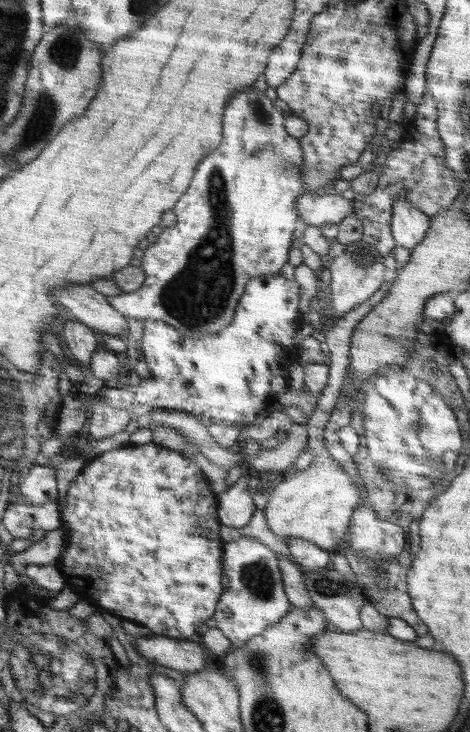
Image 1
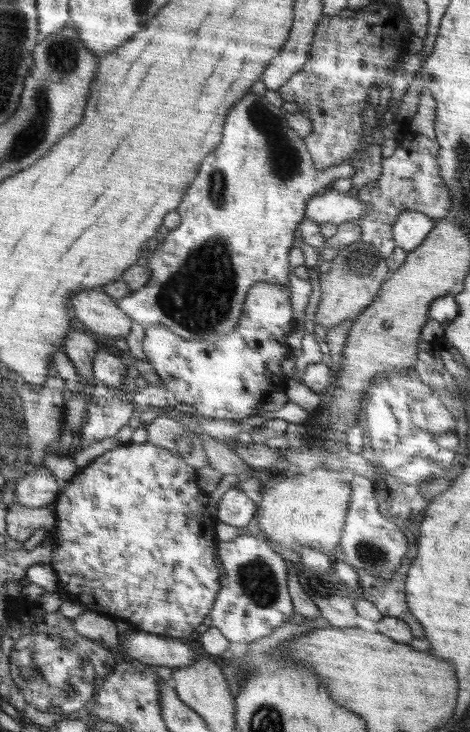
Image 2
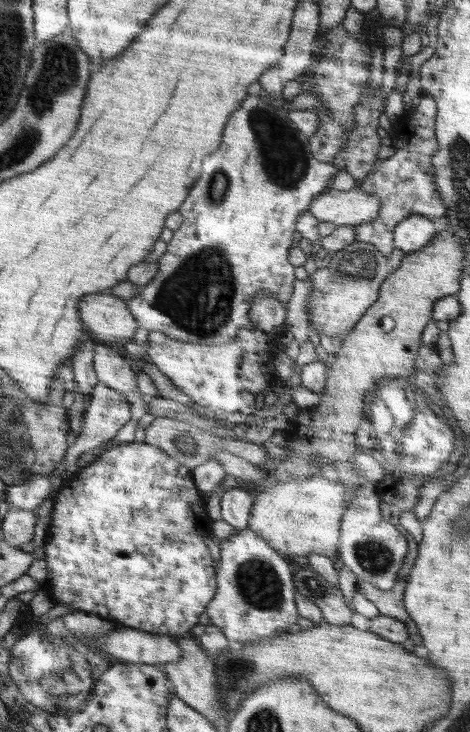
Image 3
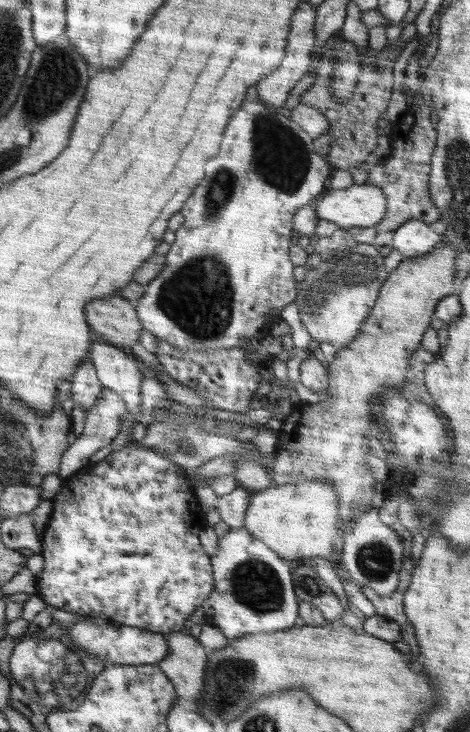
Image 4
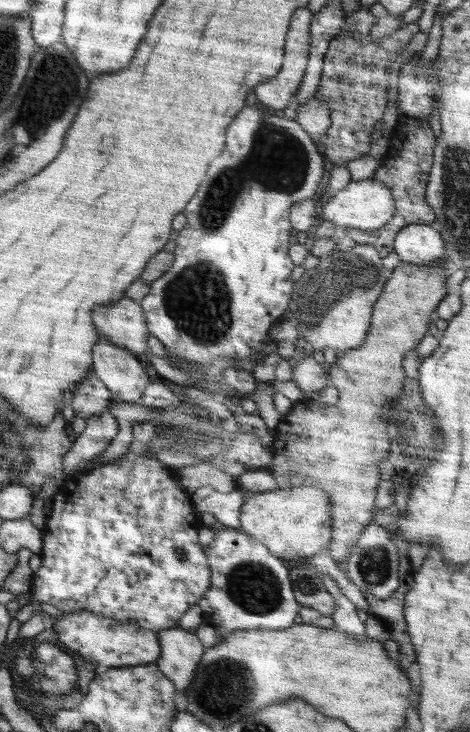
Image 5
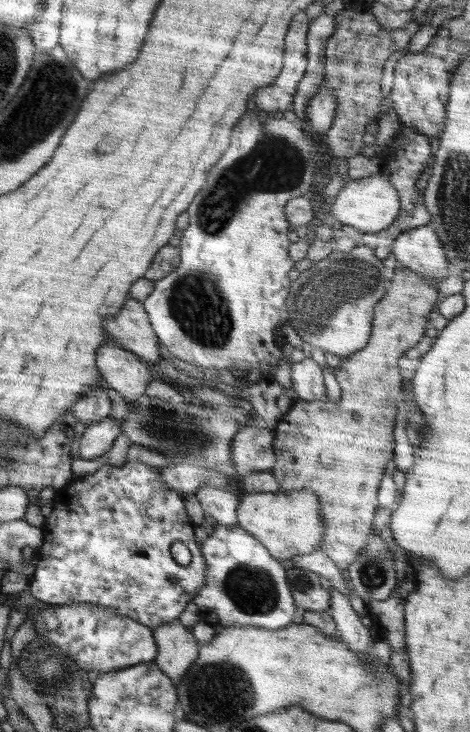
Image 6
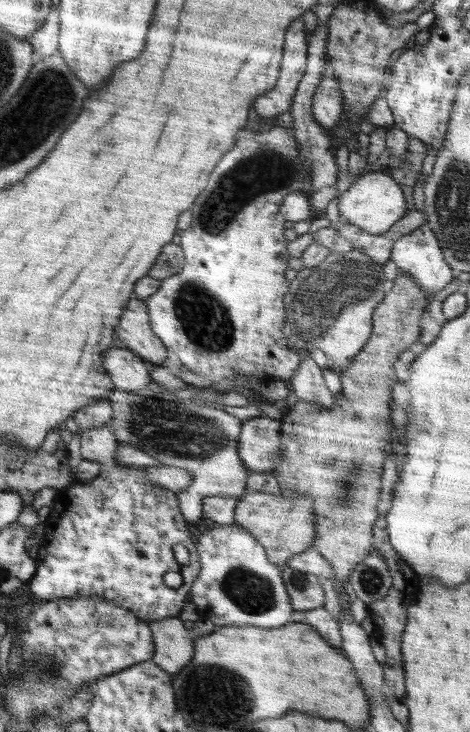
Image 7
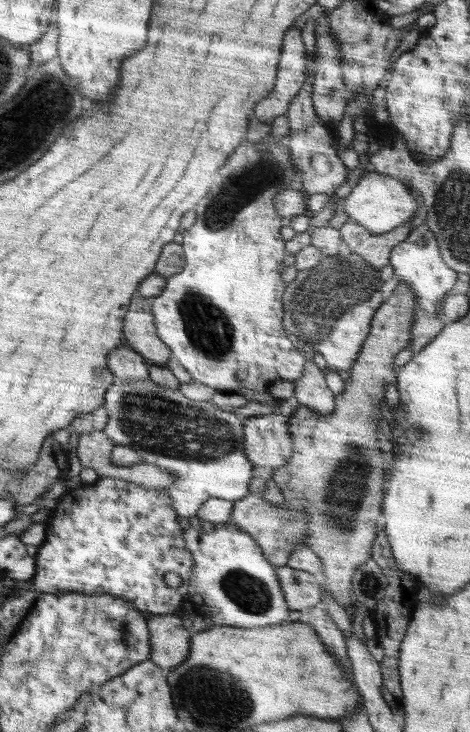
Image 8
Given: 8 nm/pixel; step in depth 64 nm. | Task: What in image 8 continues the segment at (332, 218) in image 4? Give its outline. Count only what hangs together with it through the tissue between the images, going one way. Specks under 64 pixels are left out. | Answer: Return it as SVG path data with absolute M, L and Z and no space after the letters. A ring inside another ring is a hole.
M376 171L360 178L343 201L344 207L341 209L348 213L349 220L360 223L363 230L374 234L390 232L396 226L408 222L418 210L418 200L414 191L410 191L404 183L394 177Z

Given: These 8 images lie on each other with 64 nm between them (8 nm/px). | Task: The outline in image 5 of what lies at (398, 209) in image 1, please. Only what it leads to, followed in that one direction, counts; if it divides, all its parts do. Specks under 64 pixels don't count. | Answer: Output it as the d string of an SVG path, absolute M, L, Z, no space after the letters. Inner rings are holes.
M408 224L402 228L393 241L393 252L400 256L401 263L414 266L438 266L446 257L445 244L435 229L426 224Z

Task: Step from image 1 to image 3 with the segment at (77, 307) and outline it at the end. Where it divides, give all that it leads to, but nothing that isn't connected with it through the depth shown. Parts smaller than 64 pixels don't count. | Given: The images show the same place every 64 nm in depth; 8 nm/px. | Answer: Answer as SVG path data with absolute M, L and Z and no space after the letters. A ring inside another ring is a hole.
M110 292L84 298L80 316L95 342L131 342L139 327L126 300Z

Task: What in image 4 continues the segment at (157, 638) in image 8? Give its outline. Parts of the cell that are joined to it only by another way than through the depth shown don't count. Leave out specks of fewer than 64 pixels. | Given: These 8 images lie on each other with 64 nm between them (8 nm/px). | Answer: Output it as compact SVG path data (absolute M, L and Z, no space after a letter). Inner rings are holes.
M188 631L164 635L168 655L159 662L159 668L172 681L177 696L195 702L204 689L206 651Z

